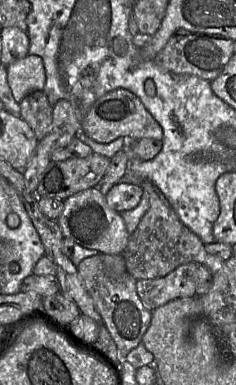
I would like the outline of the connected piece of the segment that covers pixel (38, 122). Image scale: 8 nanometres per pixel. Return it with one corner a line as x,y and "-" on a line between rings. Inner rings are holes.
31,92
19,104
19,117
30,126
38,141
43,139
50,131
53,120
53,106
45,92

